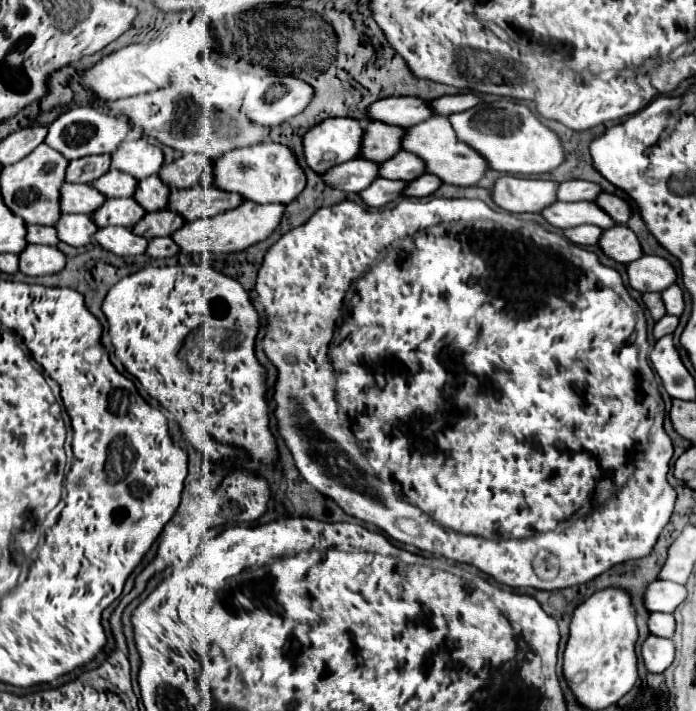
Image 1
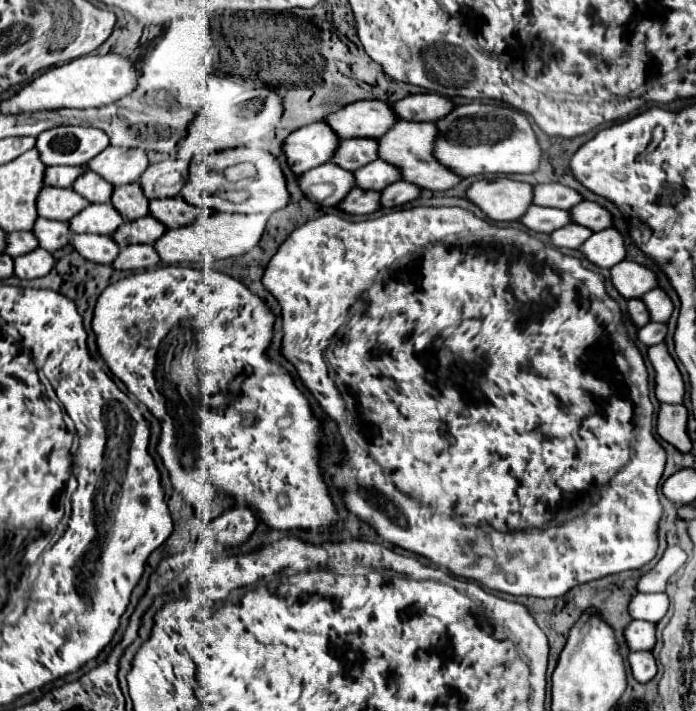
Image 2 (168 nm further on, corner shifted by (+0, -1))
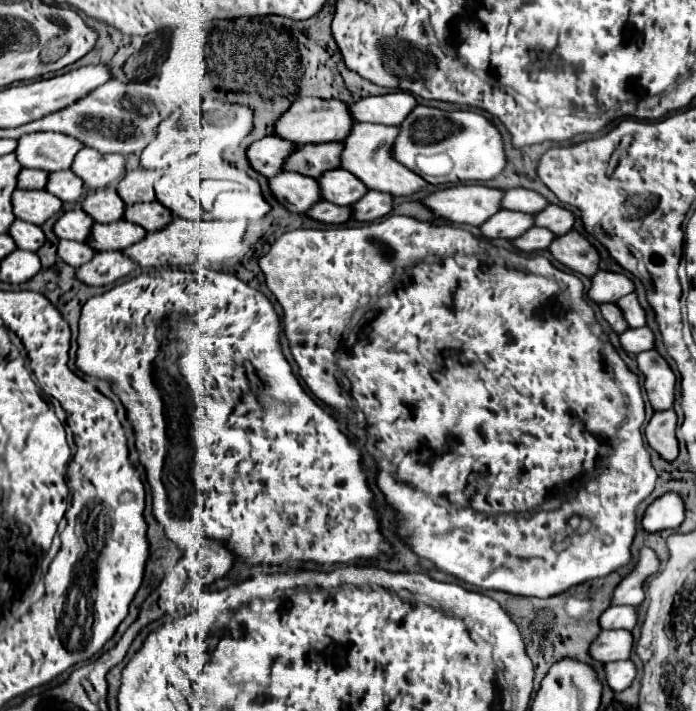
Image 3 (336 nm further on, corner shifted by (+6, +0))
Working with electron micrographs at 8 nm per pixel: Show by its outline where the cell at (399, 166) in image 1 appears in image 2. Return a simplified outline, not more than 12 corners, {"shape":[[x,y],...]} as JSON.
{"shape":[[372,161],[352,171],[356,187],[384,191],[396,179],[388,163]]}

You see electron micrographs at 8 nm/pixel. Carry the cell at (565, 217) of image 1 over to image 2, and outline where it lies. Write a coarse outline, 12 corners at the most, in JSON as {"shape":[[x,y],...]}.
{"shape":[[530,205],[518,219],[534,233],[568,225],[568,211]]}

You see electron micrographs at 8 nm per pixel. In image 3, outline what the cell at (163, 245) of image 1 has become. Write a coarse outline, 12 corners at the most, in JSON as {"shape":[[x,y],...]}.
{"shape":[[98,252],[78,268],[88,286],[106,286],[138,264],[124,252]]}

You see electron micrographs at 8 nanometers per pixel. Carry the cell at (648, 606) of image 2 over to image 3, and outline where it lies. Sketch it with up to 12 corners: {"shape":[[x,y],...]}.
{"shape":[[610,606],[600,626],[632,630],[638,622],[636,606]]}

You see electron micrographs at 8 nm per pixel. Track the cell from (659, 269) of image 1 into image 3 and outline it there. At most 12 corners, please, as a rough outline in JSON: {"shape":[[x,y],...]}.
{"shape":[[596,272],[588,296],[598,304],[634,292],[620,272]]}

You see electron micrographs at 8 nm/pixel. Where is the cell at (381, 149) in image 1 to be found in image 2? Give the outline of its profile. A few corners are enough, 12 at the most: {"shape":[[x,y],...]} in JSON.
{"shape":[[344,139],[330,163],[354,171],[376,159],[374,139]]}

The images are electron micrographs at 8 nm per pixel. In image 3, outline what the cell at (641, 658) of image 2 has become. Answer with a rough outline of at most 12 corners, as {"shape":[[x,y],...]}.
{"shape":[[632,660],[606,664],[608,686],[626,690],[636,678]]}

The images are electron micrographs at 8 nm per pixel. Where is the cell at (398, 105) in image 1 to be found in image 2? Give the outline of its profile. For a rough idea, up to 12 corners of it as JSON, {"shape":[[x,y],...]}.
{"shape":[[354,101],[324,117],[338,139],[380,139],[396,115],[384,101]]}

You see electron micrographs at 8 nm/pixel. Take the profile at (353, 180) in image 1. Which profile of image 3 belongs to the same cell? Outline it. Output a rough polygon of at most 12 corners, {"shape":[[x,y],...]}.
{"shape":[[282,172],[270,190],[292,212],[320,202],[318,180]]}

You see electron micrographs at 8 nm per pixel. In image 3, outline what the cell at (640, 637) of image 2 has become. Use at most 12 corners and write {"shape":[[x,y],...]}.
{"shape":[[602,630],[590,654],[604,664],[628,660],[630,630]]}

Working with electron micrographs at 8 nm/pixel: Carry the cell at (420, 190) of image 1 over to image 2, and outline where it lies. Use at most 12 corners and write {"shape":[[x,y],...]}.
{"shape":[[392,183],[380,195],[386,209],[400,207],[418,197],[410,183]]}

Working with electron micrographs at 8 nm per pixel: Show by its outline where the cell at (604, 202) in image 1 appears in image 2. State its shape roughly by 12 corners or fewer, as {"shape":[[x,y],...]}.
{"shape":[[580,201],[568,213],[572,223],[602,231],[612,215],[598,203]]}

